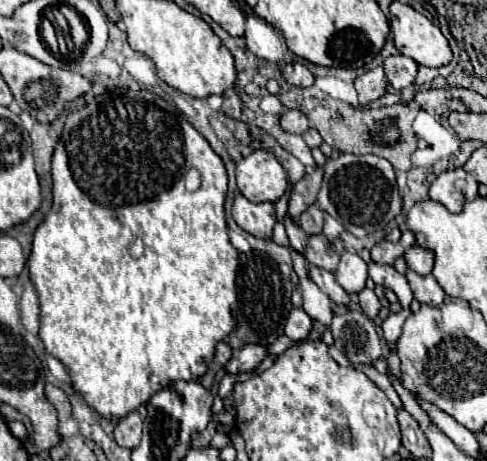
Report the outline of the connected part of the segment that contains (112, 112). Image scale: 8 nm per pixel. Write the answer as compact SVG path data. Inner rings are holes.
M108 90L96 96L82 110L70 112L62 138L52 156L52 180L54 180L54 202L46 220L38 226L34 234L32 254L28 258L30 280L36 288L40 302L40 340L48 354L58 358L66 370L70 370L72 388L80 394L88 406L92 406L106 420L120 420L132 410L138 410L152 394L170 386L168 380L198 380L206 374L214 348L224 340L234 328L234 314L238 308L236 298L236 268L238 252L228 240L228 228L224 220L224 198L228 190L226 168L222 158L210 148L208 140L186 122L182 112L166 102L164 98L148 90ZM196 168L202 174L202 184L196 192L186 192L184 174Z

